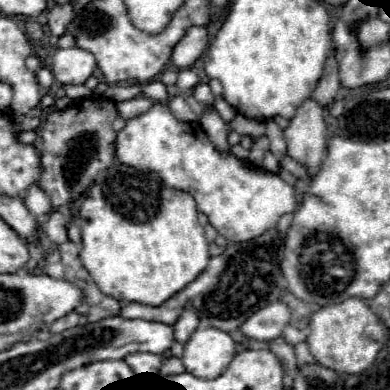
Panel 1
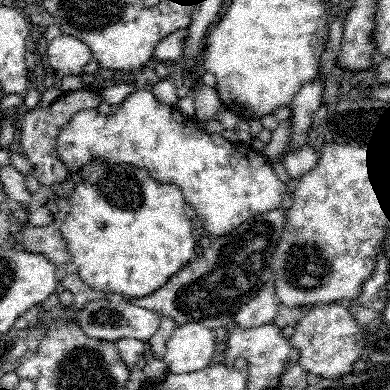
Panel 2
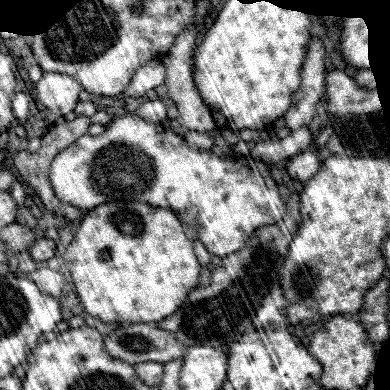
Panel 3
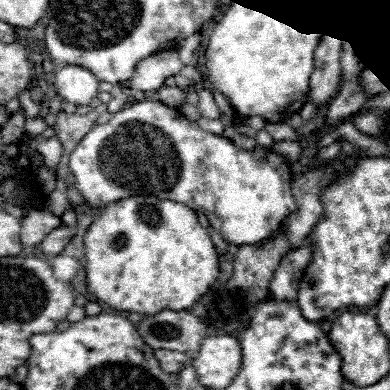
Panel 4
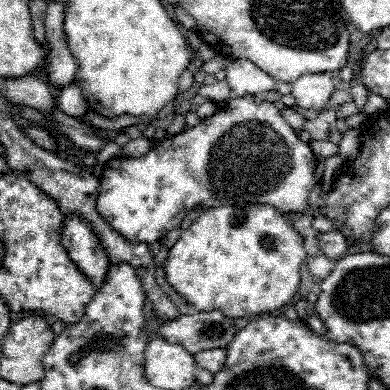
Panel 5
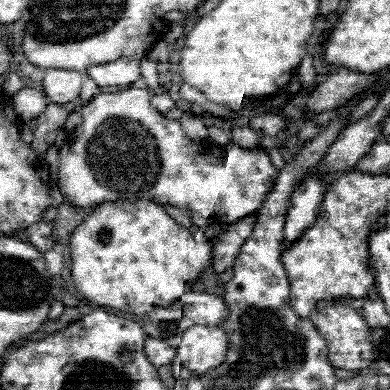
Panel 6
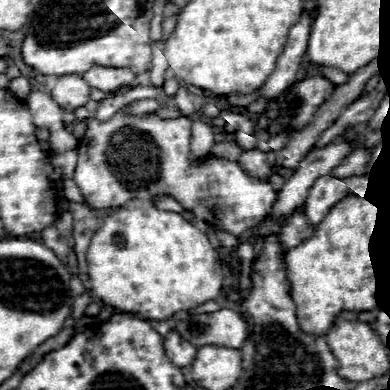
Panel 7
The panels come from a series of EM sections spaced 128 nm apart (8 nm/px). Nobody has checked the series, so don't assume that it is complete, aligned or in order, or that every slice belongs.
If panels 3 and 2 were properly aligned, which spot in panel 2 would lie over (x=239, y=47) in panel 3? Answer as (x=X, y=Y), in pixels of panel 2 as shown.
(x=253, y=31)

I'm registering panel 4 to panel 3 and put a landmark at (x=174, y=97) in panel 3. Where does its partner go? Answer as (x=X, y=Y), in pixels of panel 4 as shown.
(x=191, y=85)

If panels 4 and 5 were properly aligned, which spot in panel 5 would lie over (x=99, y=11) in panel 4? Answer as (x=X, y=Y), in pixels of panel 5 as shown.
(x=290, y=11)

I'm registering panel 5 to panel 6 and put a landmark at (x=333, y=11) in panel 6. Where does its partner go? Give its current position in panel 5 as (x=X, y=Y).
(x=48, y=28)

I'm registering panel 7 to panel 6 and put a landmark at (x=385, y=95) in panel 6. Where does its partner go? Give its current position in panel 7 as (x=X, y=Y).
(x=371, y=88)

